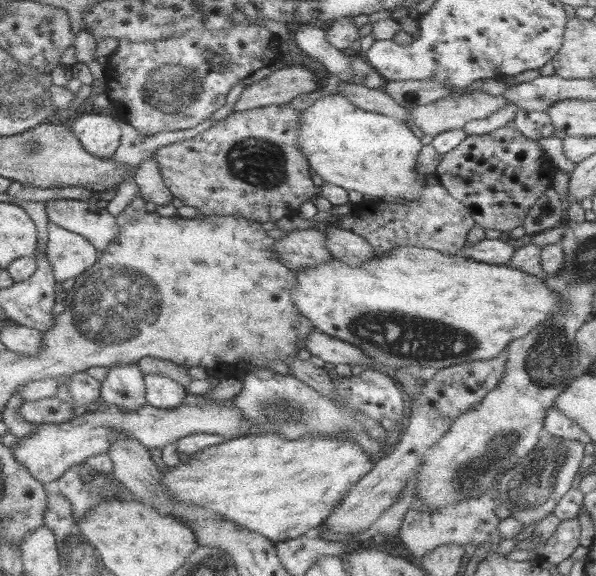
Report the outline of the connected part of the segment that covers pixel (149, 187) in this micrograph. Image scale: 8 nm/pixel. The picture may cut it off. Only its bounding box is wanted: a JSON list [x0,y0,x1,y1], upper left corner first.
[134,157,173,205]

